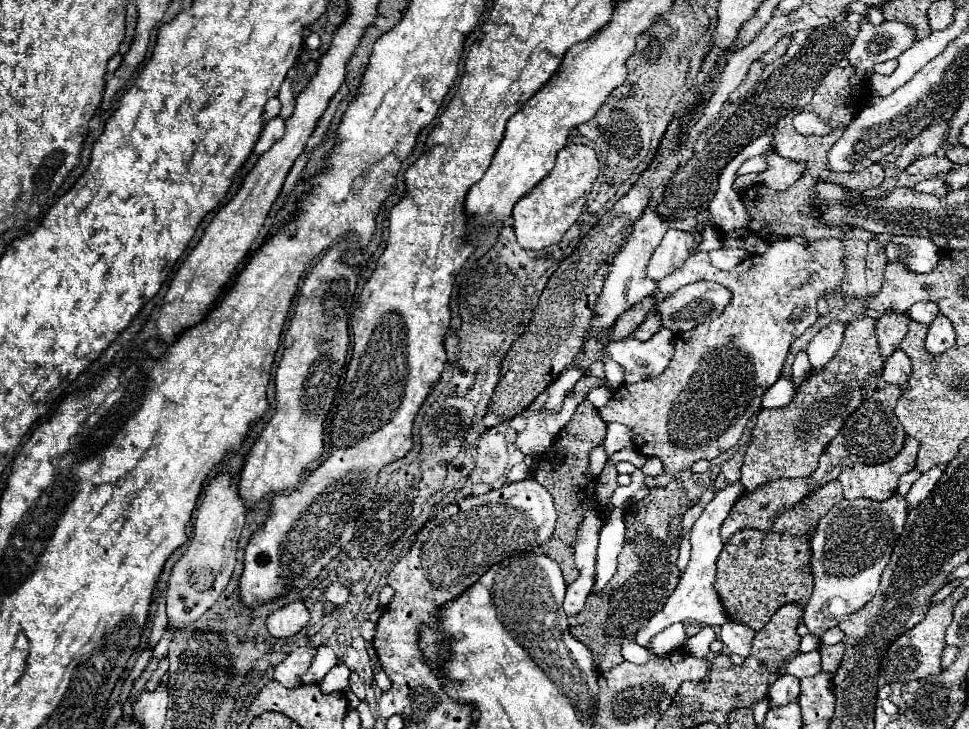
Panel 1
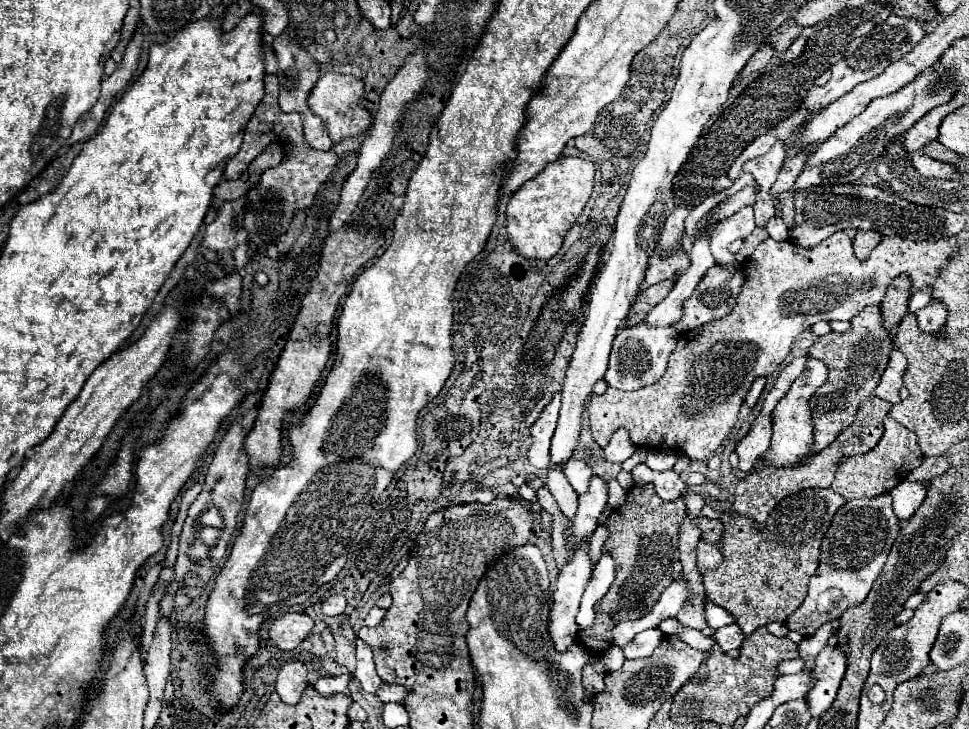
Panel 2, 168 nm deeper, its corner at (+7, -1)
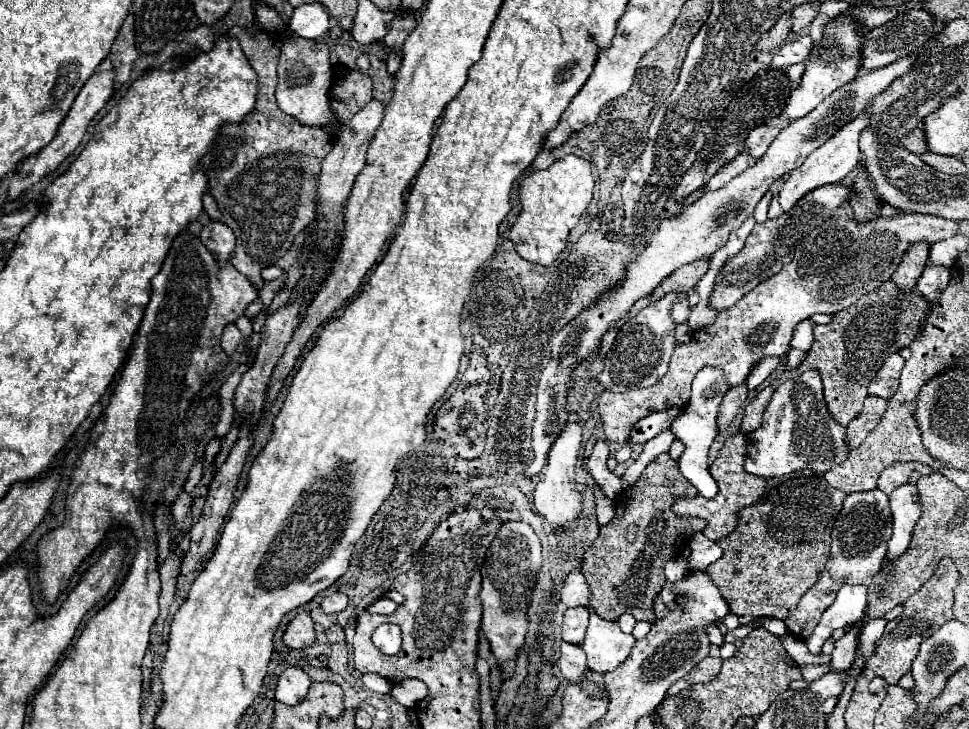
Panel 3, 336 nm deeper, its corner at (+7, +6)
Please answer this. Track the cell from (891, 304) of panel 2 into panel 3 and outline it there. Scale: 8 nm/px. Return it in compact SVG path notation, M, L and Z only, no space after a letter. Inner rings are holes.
M914 244L914 246L910 246L908 254L902 256L900 266L892 274L892 282L898 286L898 290L902 290L902 292L912 292L914 290L914 284L918 282L922 270L926 268L928 252L930 252L928 244L926 246L924 244Z

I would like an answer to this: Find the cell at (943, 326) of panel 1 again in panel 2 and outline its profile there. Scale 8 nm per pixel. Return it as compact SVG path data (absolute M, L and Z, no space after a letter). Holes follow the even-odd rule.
M932 299L924 309L916 311L916 317L918 317L918 327L924 331L924 333L940 333L944 323L946 323L946 317L948 317L948 309L942 301L936 301Z

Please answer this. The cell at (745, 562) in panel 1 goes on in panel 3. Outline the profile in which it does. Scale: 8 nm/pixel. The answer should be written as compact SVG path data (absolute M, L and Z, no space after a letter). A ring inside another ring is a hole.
M822 476L792 478L770 490L768 496L756 502L756 506L746 506L744 510L740 510L740 522L734 534L724 540L720 538L718 542L718 546L724 550L722 558L704 570L704 574L712 578L720 594L726 598L740 624L750 624L752 620L762 616L784 620L792 610L796 610L796 604L800 602L804 592L818 580L818 574L828 560L830 532L846 496L846 492L828 486Z

